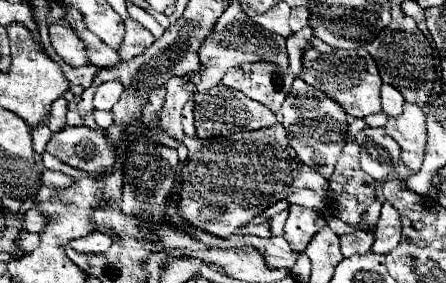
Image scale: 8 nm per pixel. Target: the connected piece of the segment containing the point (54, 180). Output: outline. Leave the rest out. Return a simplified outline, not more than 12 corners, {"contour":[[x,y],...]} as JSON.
{"contour":[[45,171],[43,185],[67,189],[75,183],[73,177],[61,171]]}

